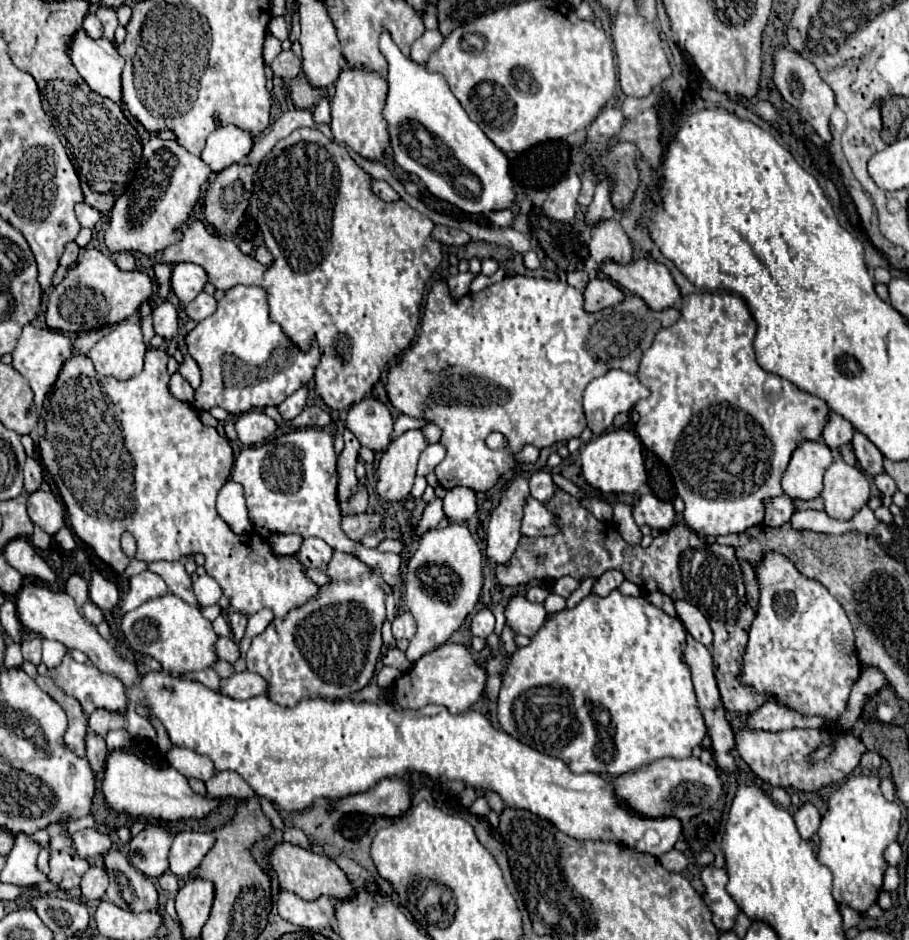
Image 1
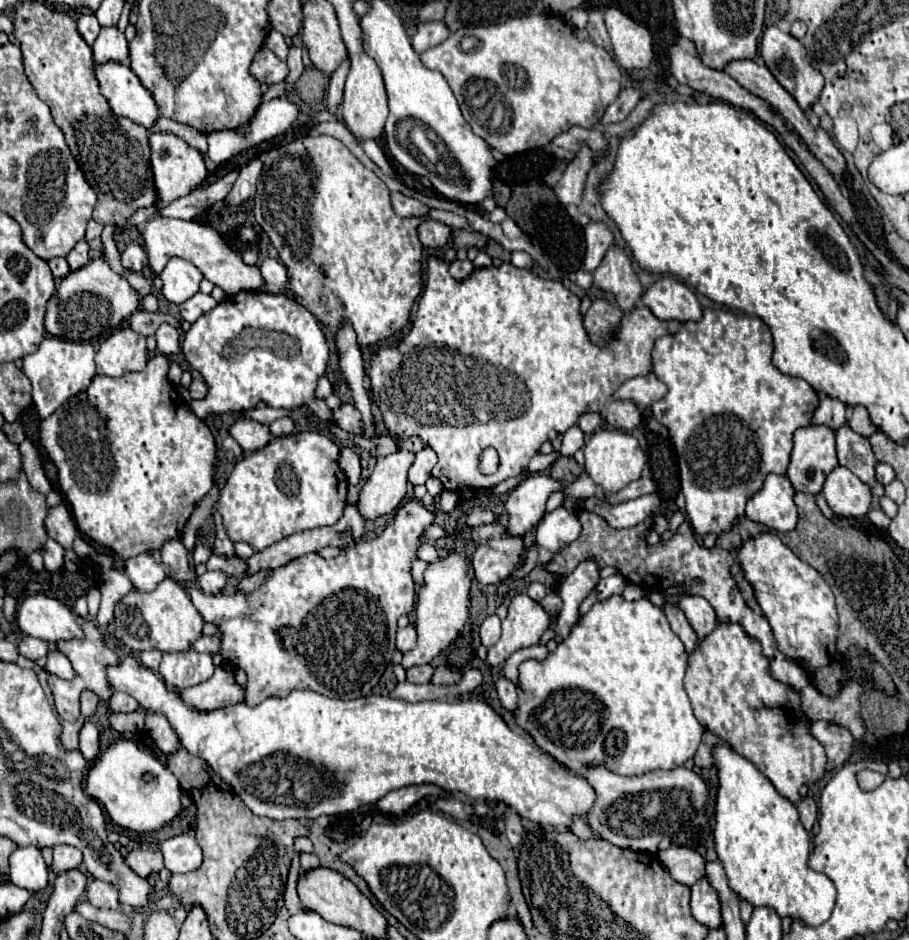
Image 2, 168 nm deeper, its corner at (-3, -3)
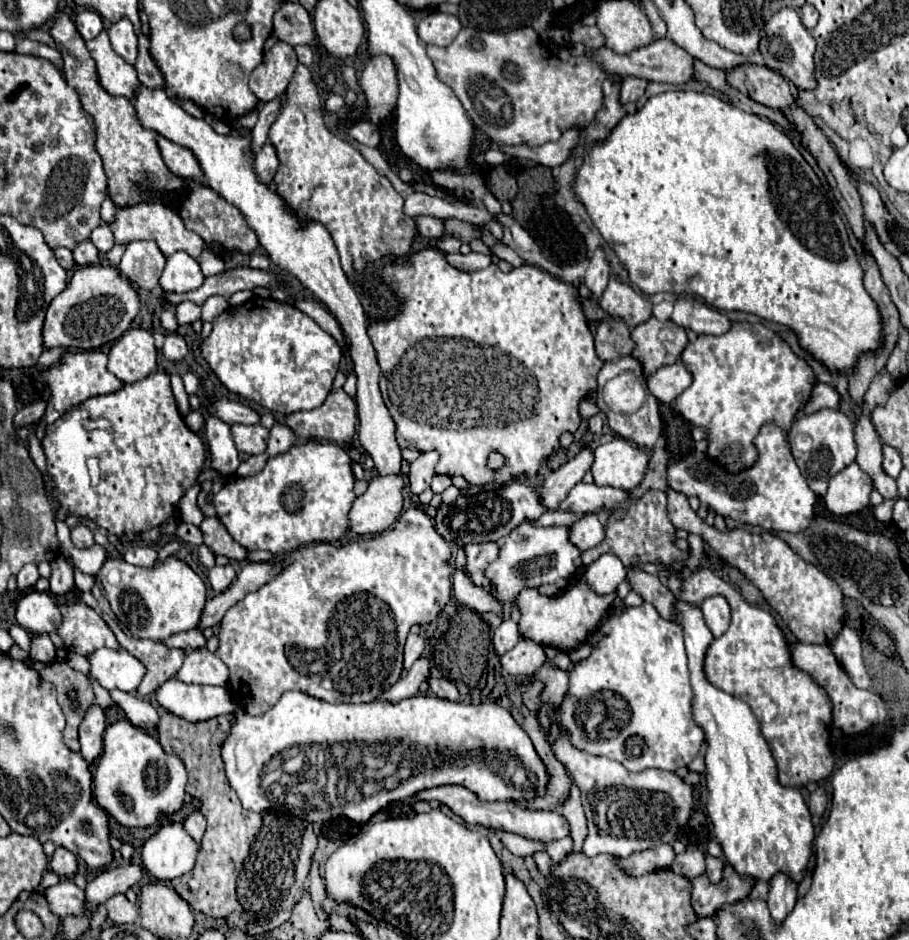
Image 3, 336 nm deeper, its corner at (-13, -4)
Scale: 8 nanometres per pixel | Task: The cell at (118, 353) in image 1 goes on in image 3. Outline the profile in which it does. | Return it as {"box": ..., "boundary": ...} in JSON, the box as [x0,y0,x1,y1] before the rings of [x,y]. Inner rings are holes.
{"box":[109,328,157,382],"boundary":[[[143,328],[127,330],[109,350],[109,372],[121,382],[137,382],[155,370],[157,350],[153,346],[153,334]]]}

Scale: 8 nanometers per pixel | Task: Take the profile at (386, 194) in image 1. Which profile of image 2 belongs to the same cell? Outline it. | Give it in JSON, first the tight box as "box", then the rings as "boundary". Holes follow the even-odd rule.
{"box":[391,193,431,217],"boundary":[[[391,193],[391,201],[393,201],[393,209],[399,217],[423,217],[431,211],[431,207],[427,207],[425,203],[407,197],[403,193]]]}

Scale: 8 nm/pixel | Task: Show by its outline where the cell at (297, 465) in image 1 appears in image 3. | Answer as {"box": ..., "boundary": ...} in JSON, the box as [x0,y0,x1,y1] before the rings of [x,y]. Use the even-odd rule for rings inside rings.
{"box":[213,440,355,558],"boundary":[[[307,440],[305,444],[297,444],[297,446],[291,446],[287,452],[283,454],[277,454],[277,456],[271,456],[265,464],[265,468],[259,472],[259,474],[253,474],[249,478],[229,478],[223,486],[221,492],[215,494],[213,502],[215,502],[215,510],[217,510],[217,516],[219,520],[223,522],[223,526],[227,528],[227,532],[233,536],[235,542],[239,542],[245,550],[269,550],[273,556],[279,556],[283,558],[285,554],[305,546],[305,544],[315,544],[315,542],[337,542],[341,536],[345,536],[349,532],[349,508],[353,506],[353,500],[355,500],[355,494],[353,494],[353,482],[355,482],[355,476],[353,476],[353,470],[351,470],[351,458],[349,454],[337,446],[335,442],[319,442],[319,440]]]}

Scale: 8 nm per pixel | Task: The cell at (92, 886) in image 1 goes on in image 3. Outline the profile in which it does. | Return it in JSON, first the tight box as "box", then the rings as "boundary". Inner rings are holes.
{"box":[105,894,139,924],"boundary":[[[117,894],[117,896],[111,896],[107,902],[105,902],[105,908],[107,908],[107,914],[109,914],[109,920],[113,924],[129,924],[129,922],[135,922],[135,918],[139,916],[139,908],[135,904],[131,904],[125,894]]]}

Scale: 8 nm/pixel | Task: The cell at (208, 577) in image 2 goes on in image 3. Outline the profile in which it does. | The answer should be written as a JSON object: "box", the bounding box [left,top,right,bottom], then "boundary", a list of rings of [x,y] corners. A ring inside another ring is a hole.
{"box":[209,564,235,592],"boundary":[[[229,564],[227,566],[213,566],[209,570],[209,582],[215,592],[223,592],[225,588],[229,588],[233,578],[235,578],[235,570]]]}

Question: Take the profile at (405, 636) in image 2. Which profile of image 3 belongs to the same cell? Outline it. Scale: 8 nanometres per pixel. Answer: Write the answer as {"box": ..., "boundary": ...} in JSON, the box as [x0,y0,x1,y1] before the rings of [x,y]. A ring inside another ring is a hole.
{"box":[405,634,425,670],"boundary":[[[409,634],[407,644],[405,644],[405,668],[407,670],[423,654],[423,648],[425,648],[425,640],[419,634]]]}

